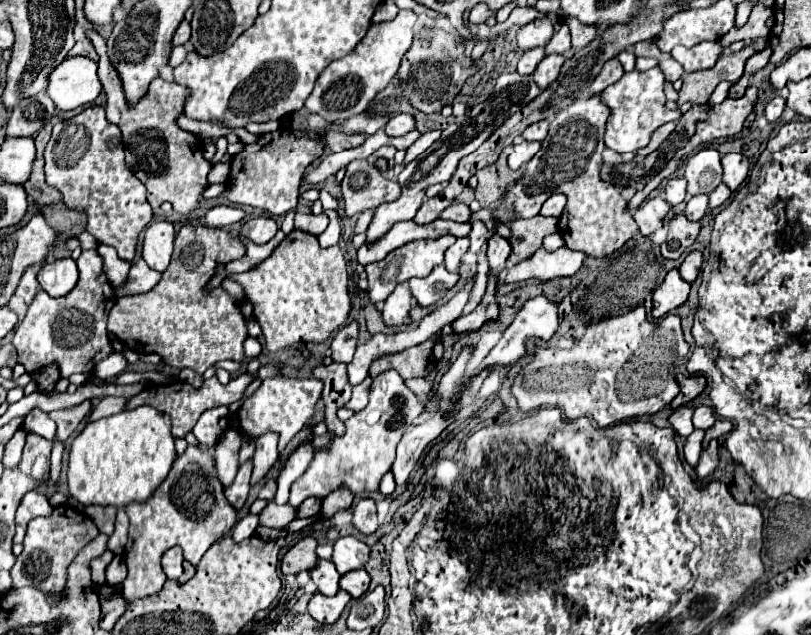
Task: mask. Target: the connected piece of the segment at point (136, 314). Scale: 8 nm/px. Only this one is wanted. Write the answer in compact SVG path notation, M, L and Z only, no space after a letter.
M191 224L183 226L175 236L173 258L169 268L163 272L161 282L145 294L119 298L109 312L109 332L117 334L135 352L157 352L171 366L191 368L199 374L203 374L209 366L213 366L219 360L241 362L245 358L243 342L247 338L243 314L233 306L233 300L225 290L217 288L211 294L205 294L203 286L215 274L217 264L227 264L229 260L241 258L243 252L245 252L243 242L223 228L213 230L207 226L191 226Z

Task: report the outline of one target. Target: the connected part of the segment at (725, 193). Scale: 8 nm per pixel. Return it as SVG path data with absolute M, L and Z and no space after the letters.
M719 184L719 186L709 194L709 206L711 206L711 208L719 208L719 206L723 206L729 198L731 198L729 186L727 186L727 184Z

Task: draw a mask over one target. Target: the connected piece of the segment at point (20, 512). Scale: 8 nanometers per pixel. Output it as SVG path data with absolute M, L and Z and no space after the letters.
M35 490L25 494L25 500L21 500L21 506L17 508L17 534L13 540L23 542L29 520L37 516L49 516L51 512L53 512L53 506L49 504L49 498L45 494L35 492Z

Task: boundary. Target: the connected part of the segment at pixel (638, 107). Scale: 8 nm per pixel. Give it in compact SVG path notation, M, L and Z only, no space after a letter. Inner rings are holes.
M651 68L647 72L625 72L623 78L609 88L603 90L601 100L609 104L611 116L607 122L605 132L605 144L607 148L615 152L635 152L637 148L643 148L649 144L649 136L653 130L657 130L661 124L669 120L677 120L681 114L665 108L665 94L663 94L663 82L665 76L659 68Z

